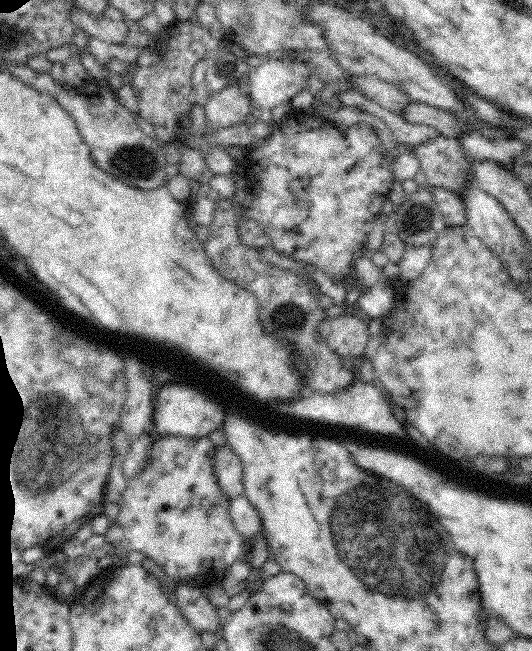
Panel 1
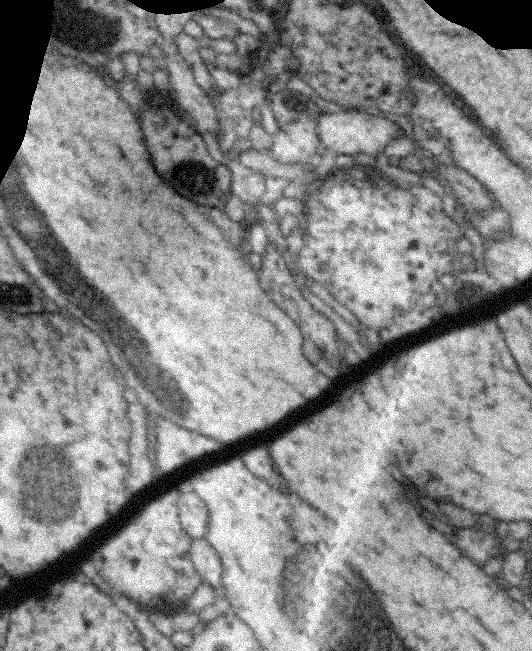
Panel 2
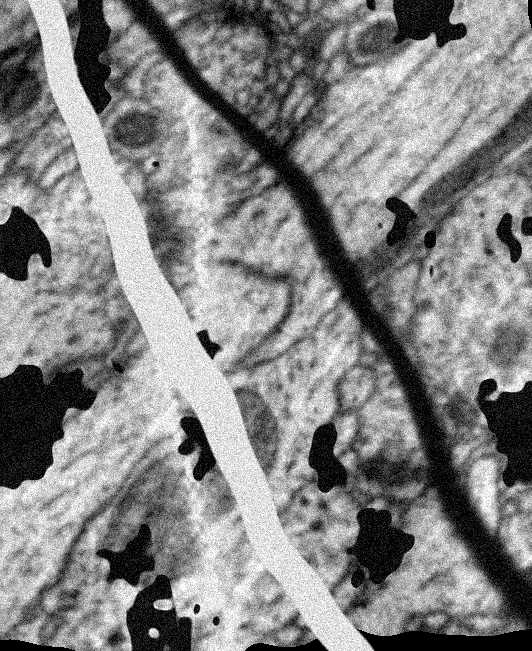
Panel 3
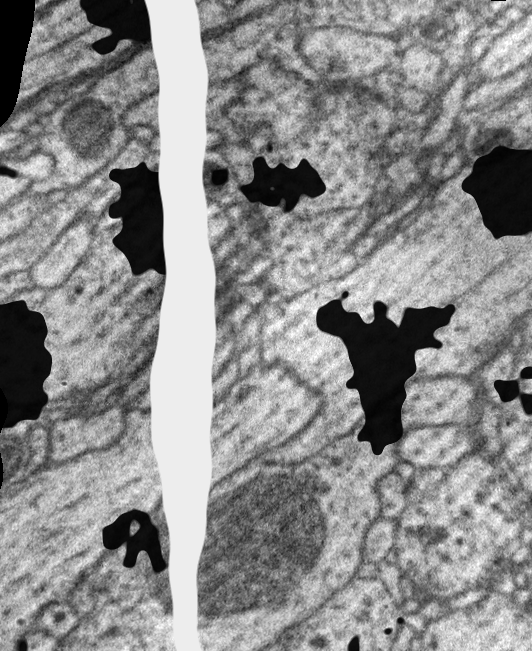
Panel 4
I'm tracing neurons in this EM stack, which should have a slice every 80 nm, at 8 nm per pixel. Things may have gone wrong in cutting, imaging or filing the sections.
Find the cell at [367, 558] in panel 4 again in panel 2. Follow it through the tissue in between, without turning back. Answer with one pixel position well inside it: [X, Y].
[202, 557]

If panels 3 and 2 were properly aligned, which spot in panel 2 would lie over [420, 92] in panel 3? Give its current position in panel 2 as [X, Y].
[160, 235]

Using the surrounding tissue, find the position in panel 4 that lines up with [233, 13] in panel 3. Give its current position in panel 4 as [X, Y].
[367, 91]

